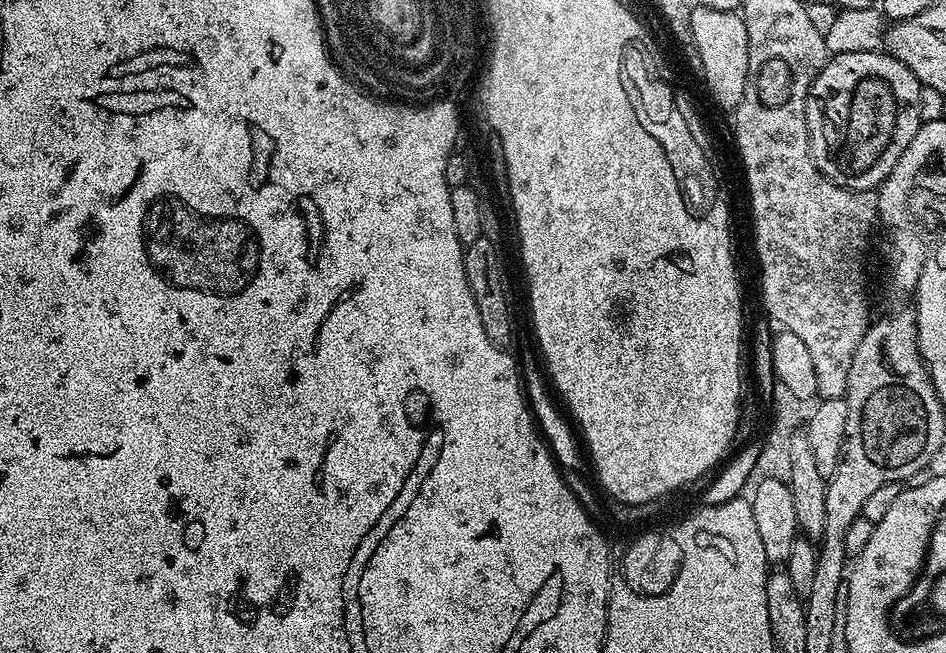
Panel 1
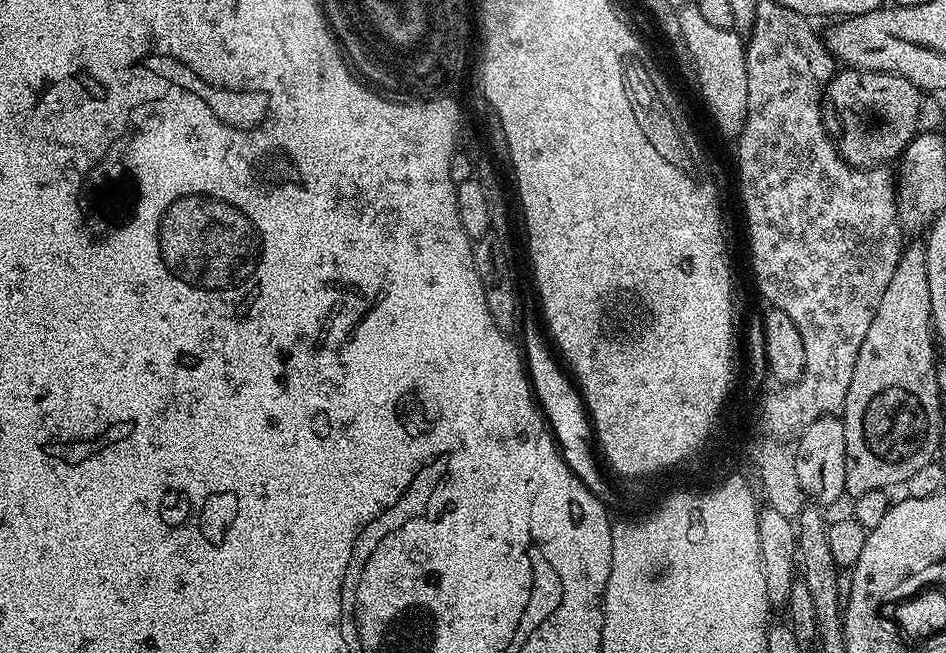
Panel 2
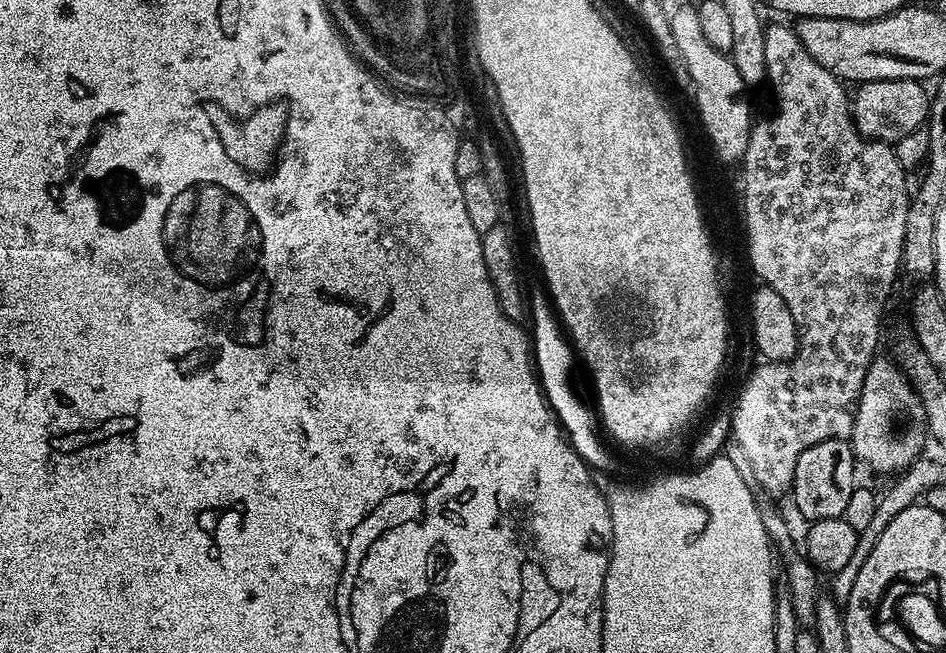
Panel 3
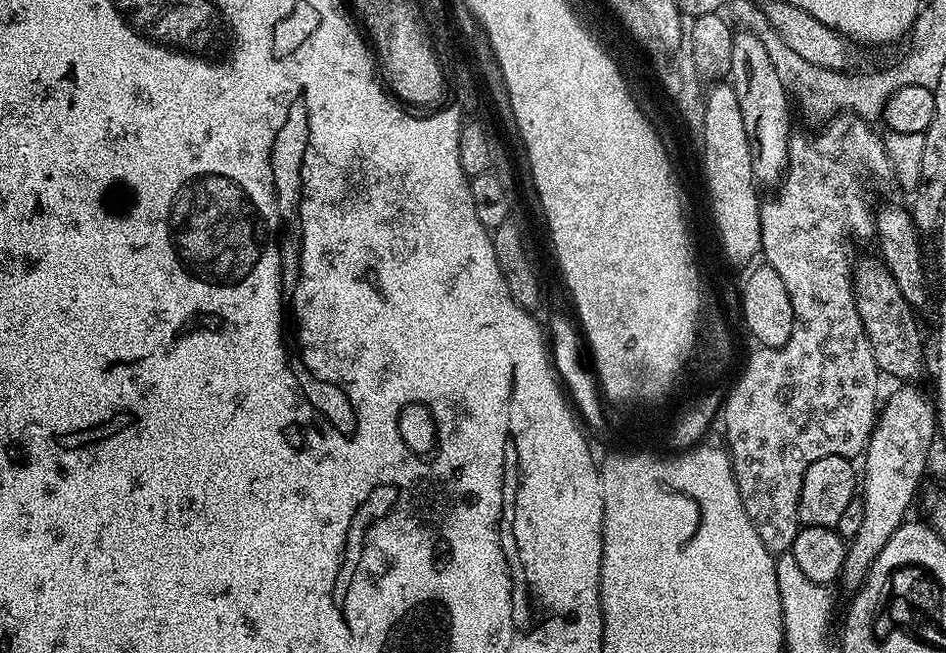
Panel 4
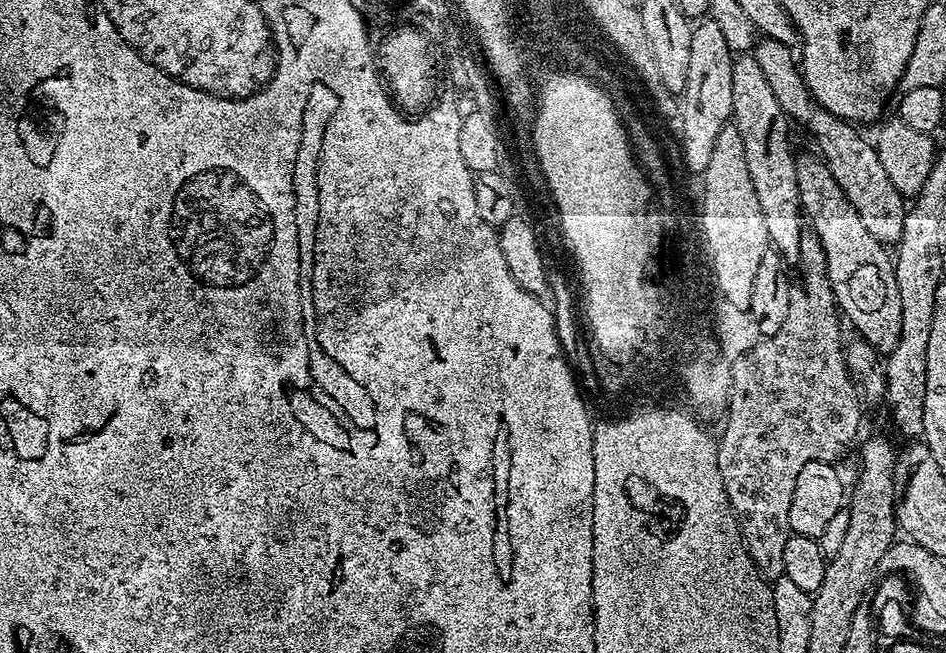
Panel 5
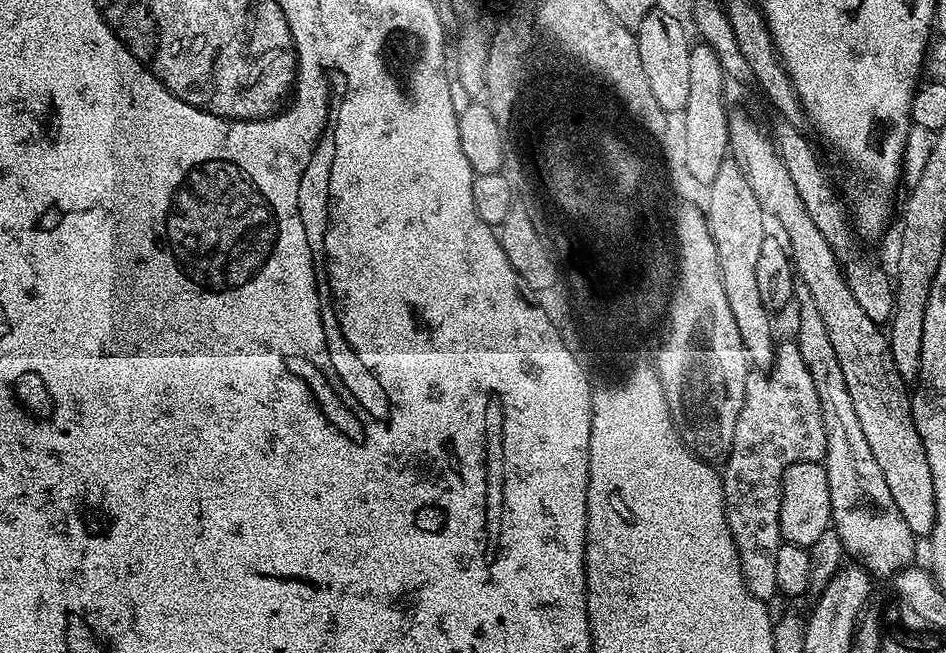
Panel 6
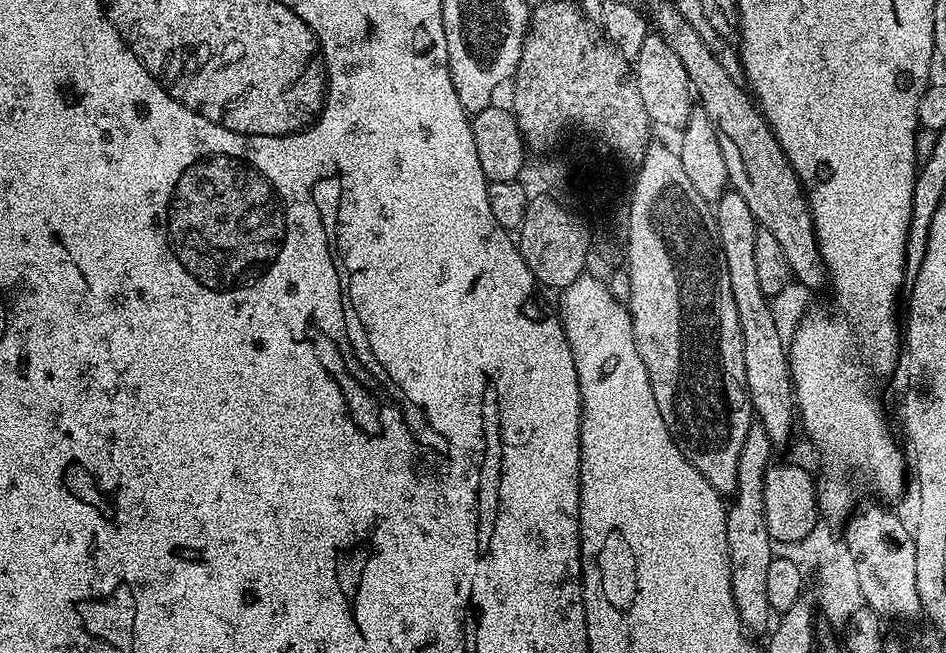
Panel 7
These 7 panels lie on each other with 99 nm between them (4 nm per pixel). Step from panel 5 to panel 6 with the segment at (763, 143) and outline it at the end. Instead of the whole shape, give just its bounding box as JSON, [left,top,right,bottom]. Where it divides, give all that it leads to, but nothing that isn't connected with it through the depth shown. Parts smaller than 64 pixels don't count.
[793,280,917,578]

